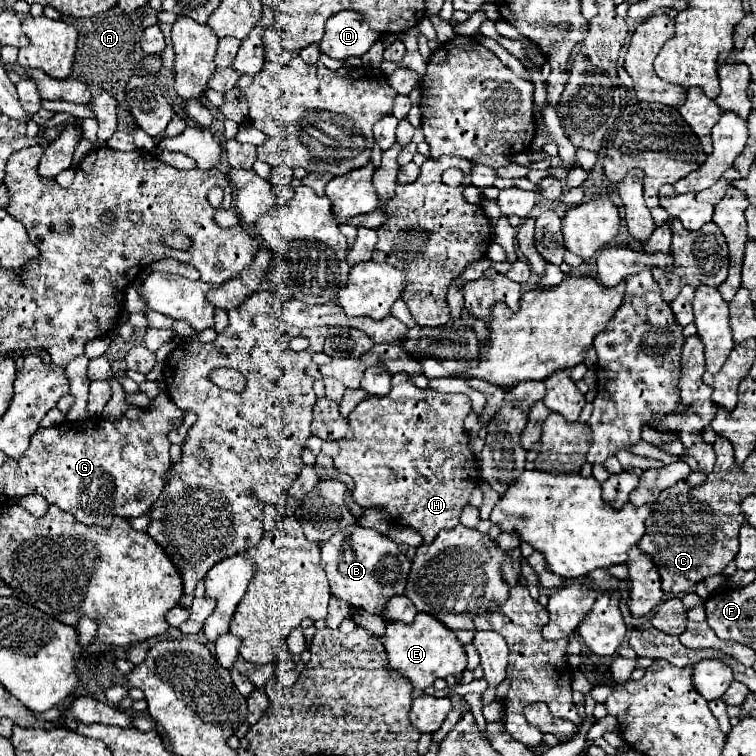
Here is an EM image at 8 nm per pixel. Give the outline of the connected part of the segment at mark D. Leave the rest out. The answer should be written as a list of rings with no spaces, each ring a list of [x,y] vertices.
[[[339,11],[327,19],[321,51],[333,59],[349,59],[365,55],[371,45],[381,37],[379,31],[369,27],[355,11]]]

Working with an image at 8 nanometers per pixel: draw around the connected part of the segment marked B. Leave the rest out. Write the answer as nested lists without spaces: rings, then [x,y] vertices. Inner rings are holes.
[[[347,525],[329,541],[321,543],[321,567],[327,573],[333,597],[343,599],[355,609],[381,615],[385,623],[391,623],[393,619],[385,615],[385,607],[391,597],[405,593],[411,561],[379,531],[361,525]]]

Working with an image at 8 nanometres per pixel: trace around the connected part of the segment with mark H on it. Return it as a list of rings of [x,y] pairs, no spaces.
[[[407,375],[391,377],[391,391],[383,399],[367,397],[349,413],[349,431],[339,441],[339,453],[333,457],[333,467],[339,473],[347,473],[355,481],[353,499],[357,505],[369,509],[379,507],[391,515],[393,523],[409,525],[421,533],[423,543],[433,543],[441,529],[453,529],[459,525],[459,515],[469,503],[471,491],[479,485],[479,471],[475,455],[467,447],[465,419],[465,395],[437,395],[431,401],[431,393],[419,391],[413,395],[415,385]]]

